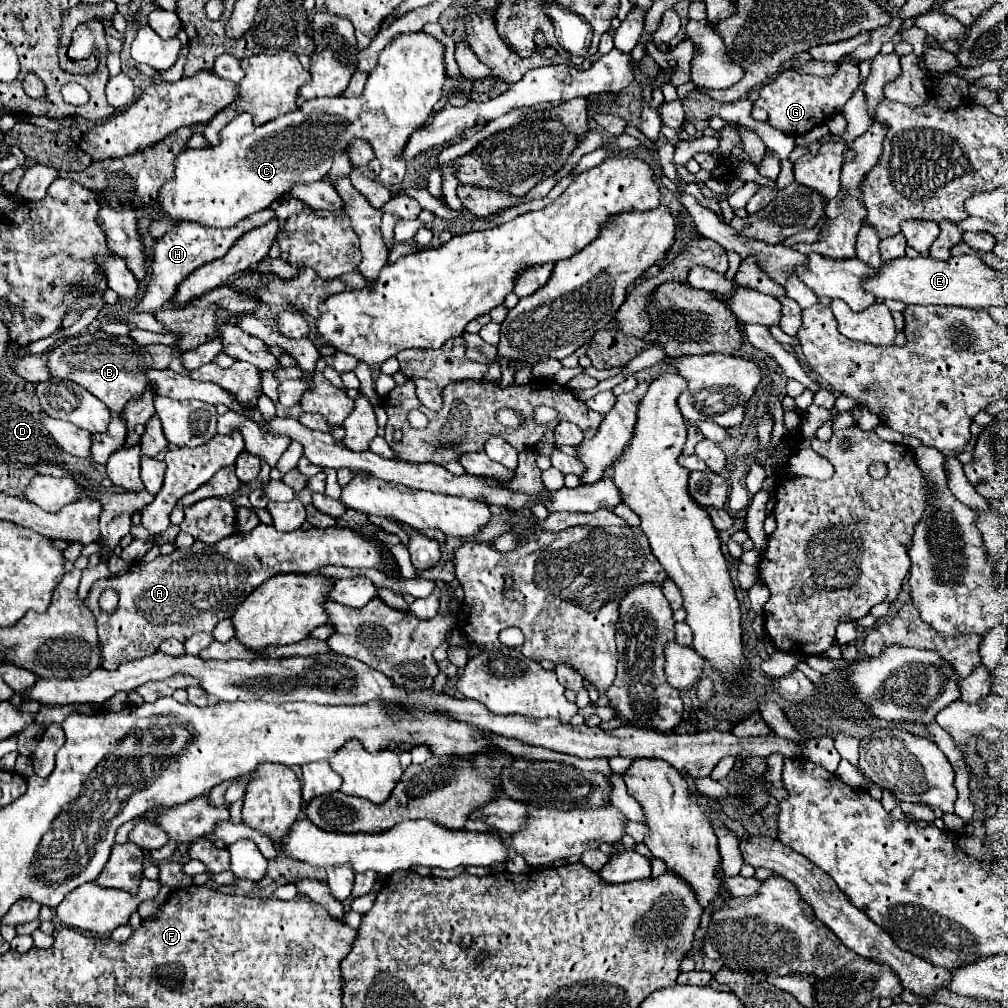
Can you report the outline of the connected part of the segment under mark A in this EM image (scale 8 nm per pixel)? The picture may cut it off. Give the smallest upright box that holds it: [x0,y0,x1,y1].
[85,523,399,669]

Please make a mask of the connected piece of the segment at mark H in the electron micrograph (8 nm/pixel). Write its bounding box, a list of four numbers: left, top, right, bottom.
[135,209,277,313]

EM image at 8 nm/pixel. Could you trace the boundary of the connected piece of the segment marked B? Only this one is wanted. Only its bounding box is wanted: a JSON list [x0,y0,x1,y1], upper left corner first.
[49,331,153,413]

